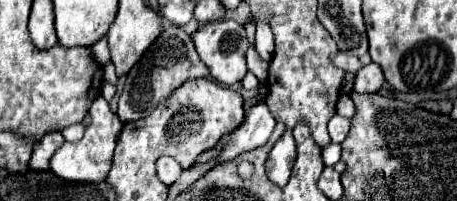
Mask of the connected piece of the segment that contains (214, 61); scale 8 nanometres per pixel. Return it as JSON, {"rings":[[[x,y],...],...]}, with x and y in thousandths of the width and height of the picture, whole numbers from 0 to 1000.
{"rings":[[[503,95],[451,114],[429,154],[425,224],[429,224],[429,254],[433,254],[438,294],[451,313],[451,333],[460,343],[460,363],[473,403],[481,403],[490,423],[512,423],[538,373],[543,194],[538,194],[534,124],[525,124],[516,104],[503,104]]]}

